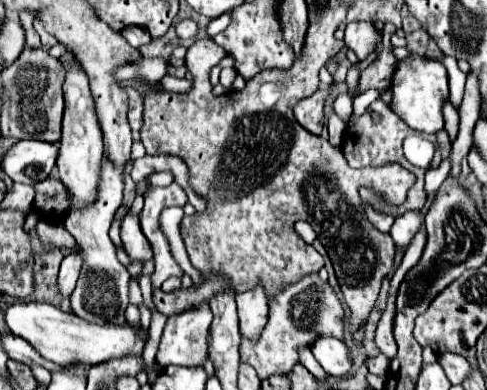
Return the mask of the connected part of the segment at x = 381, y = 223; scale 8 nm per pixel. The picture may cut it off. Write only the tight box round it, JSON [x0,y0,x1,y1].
[364,204,394,232]

